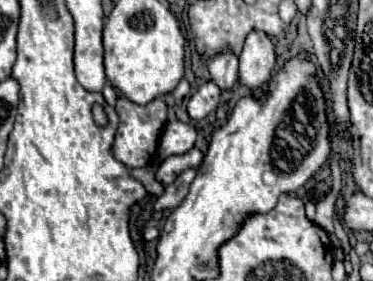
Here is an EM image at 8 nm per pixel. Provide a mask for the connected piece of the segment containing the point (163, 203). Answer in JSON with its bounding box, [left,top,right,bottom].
[154,169,196,211]

